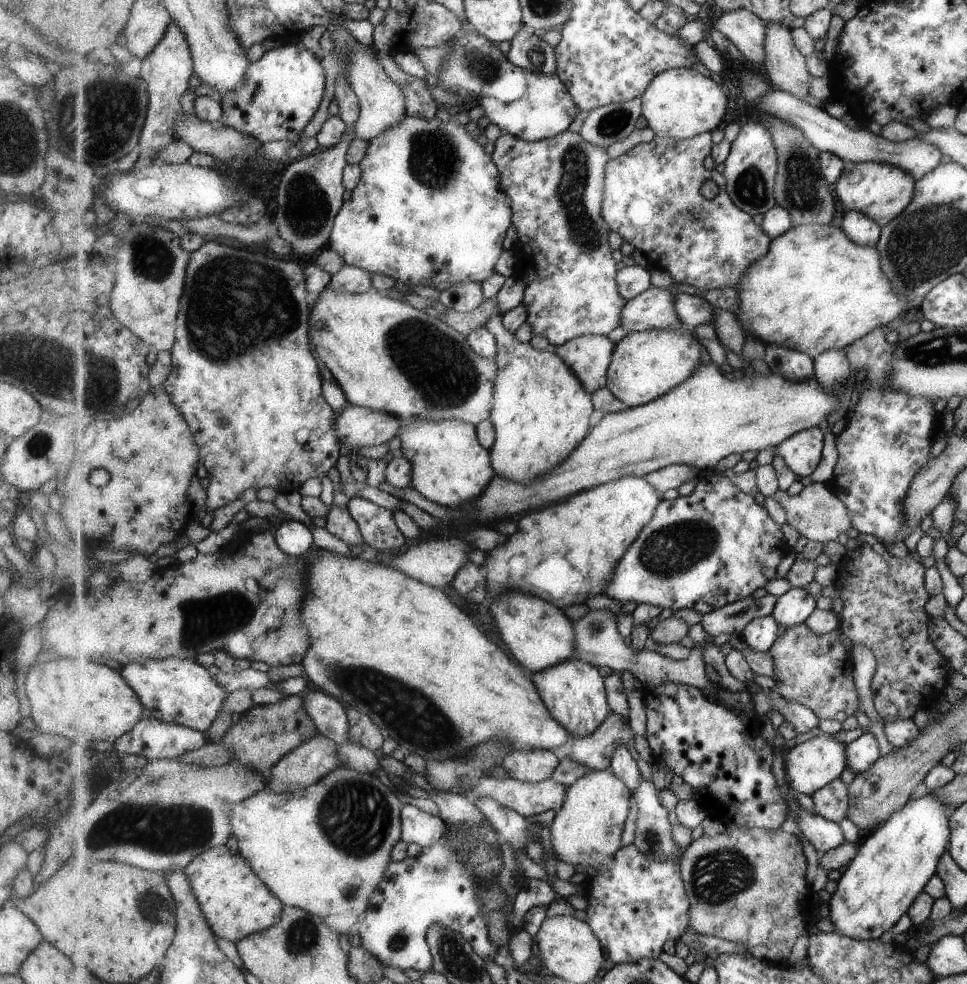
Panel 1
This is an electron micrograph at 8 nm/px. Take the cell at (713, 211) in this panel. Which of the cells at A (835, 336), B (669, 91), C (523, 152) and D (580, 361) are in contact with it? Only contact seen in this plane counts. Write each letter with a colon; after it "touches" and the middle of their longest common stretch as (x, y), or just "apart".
A: touches (753, 262)
B: touches (683, 138)
C: touches (603, 196)
D: apart

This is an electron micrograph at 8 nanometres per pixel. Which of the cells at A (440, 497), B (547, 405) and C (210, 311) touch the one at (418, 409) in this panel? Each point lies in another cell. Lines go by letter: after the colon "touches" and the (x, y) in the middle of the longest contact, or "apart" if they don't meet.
A: touches (438, 420)
B: touches (494, 386)
C: touches (310, 338)

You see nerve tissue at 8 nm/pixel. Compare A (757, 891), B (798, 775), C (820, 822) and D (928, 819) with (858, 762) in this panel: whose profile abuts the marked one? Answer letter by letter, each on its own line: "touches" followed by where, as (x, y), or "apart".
A: apart
B: touches (846, 755)
C: apart
D: apart

